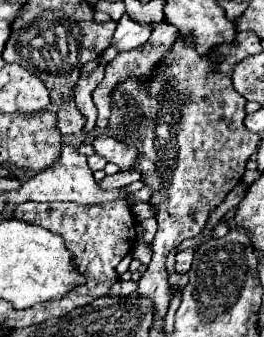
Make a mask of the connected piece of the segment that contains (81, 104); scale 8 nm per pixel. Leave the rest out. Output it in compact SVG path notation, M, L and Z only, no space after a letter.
M104 60L104 67L102 61L92 61L83 66L81 69L81 75L79 77L79 83L75 87L75 103L77 103L77 109L85 115L87 123L83 127L83 131L89 132L95 129L95 119L97 119L97 109L95 109L95 103L91 99L91 93L95 91L95 88L104 78L104 71L107 62Z

